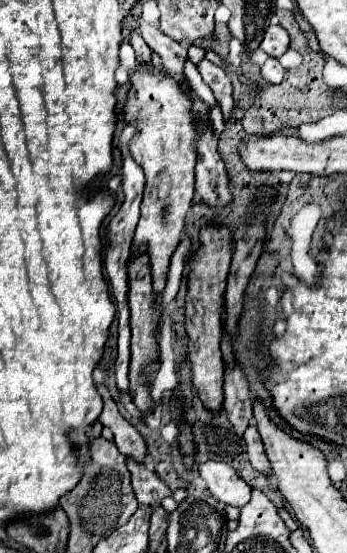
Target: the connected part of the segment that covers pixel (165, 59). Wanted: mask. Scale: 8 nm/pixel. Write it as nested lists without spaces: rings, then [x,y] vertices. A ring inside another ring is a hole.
[[[143,17],[137,19],[137,31],[143,35],[143,39],[149,43],[153,55],[157,55],[163,63],[165,69],[171,71],[173,77],[177,77],[177,81],[183,81],[183,63],[187,59],[187,49],[181,47],[175,39],[169,39],[165,33],[161,33],[159,27],[151,27],[149,23],[143,21]]]

